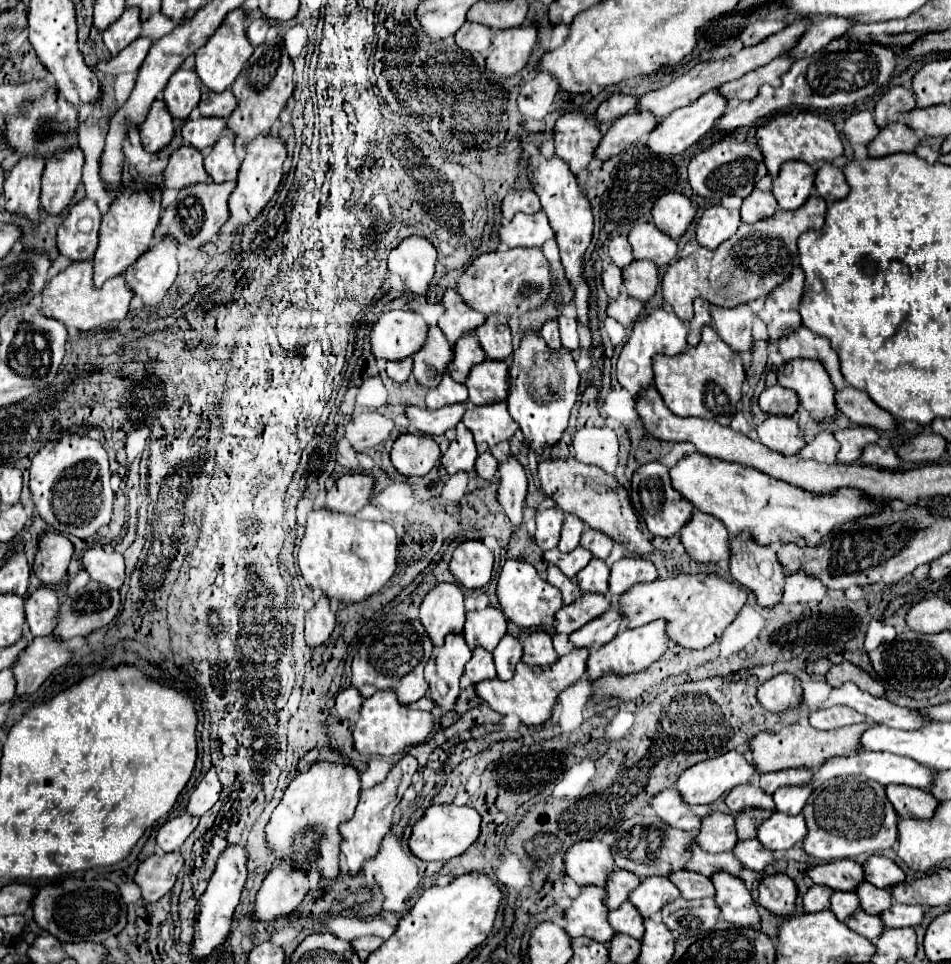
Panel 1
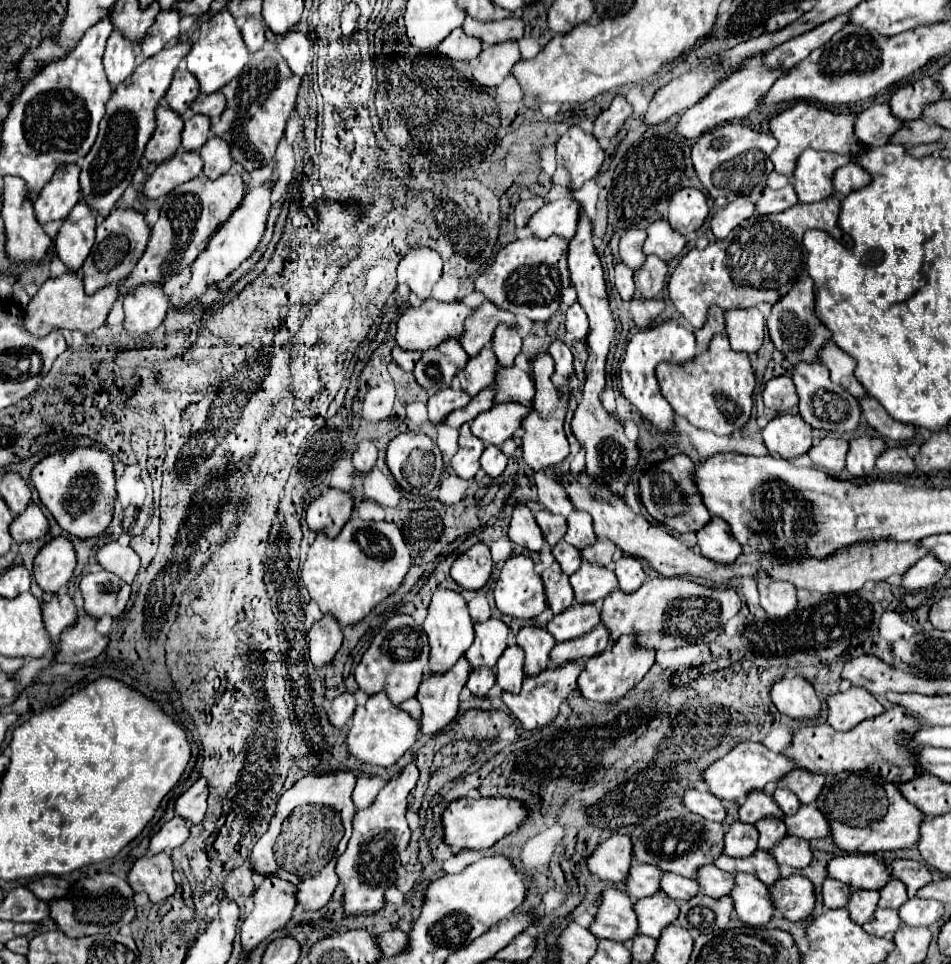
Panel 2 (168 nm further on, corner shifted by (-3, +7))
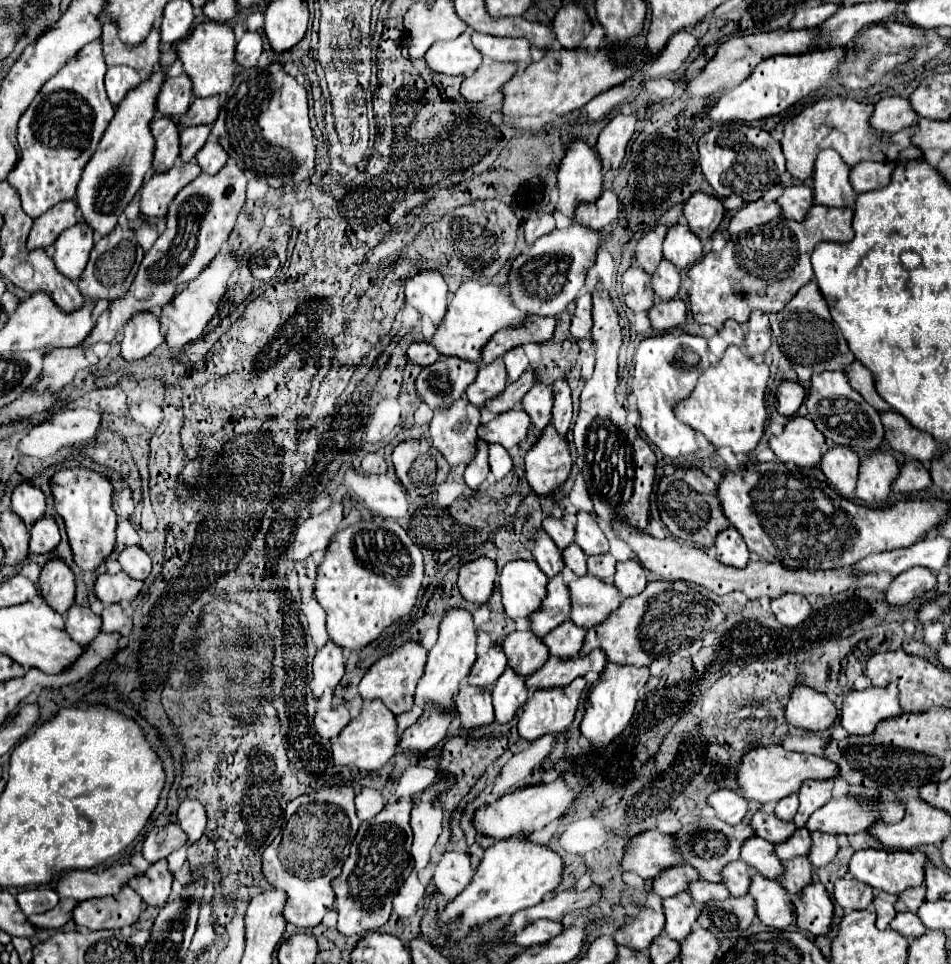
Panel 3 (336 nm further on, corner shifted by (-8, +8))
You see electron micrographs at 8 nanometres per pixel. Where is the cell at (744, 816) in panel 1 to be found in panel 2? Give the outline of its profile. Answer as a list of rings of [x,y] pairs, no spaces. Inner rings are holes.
[[[767,817],[761,819],[759,823],[755,823],[757,831],[759,831],[759,849],[761,851],[769,851],[771,847],[775,847],[775,843],[779,843],[779,839],[787,837],[787,827],[783,821]]]

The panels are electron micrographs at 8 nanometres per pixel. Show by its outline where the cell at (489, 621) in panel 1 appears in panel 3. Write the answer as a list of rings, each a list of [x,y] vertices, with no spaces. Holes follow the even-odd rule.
[[[494,644],[488,648],[486,654],[476,658],[468,676],[468,684],[478,684],[478,686],[494,684],[504,670],[506,670],[506,654],[502,652],[500,644]]]

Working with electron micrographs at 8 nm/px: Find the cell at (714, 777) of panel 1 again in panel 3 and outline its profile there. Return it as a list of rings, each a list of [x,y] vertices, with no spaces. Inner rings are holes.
[[[768,744],[768,746],[754,746],[750,748],[736,770],[736,782],[740,784],[740,792],[746,800],[756,800],[760,804],[776,802],[800,788],[800,784],[808,778],[812,780],[826,780],[836,778],[838,770],[834,762],[828,762],[822,756],[812,754],[800,754],[800,752],[788,752],[780,744]]]

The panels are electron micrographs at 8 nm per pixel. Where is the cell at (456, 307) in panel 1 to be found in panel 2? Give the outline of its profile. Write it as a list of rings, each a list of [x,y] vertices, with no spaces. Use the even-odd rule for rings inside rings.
[[[485,301],[479,309],[475,309],[475,313],[467,319],[465,335],[459,339],[461,347],[467,351],[469,357],[479,355],[479,351],[491,343],[495,327],[499,323],[503,323],[507,327],[517,327],[515,315],[509,311],[503,311],[501,307],[493,305],[491,301]]]

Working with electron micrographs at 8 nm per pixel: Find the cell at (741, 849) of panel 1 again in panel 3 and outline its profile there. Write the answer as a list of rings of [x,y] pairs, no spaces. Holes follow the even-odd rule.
[[[812,832],[812,848],[808,852],[808,860],[812,862],[812,866],[816,868],[826,866],[836,856],[836,852],[838,852],[838,844],[834,834]]]

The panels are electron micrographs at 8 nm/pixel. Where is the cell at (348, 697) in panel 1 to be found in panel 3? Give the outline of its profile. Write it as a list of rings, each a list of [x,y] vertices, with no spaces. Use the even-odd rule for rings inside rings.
[[[342,704],[332,710],[318,710],[314,726],[322,738],[336,738],[348,726],[348,722],[350,722],[350,712]]]

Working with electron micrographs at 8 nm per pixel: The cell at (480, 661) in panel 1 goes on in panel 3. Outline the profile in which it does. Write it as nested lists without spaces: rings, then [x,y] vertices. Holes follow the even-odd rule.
[[[464,684],[456,696],[456,708],[462,720],[462,730],[488,726],[494,722],[492,686]]]

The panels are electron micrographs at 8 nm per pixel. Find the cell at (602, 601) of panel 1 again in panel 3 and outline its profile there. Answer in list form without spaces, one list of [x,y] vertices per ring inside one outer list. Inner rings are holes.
[[[566,620],[564,624],[556,626],[552,632],[548,632],[542,640],[548,646],[550,654],[558,658],[574,658],[580,648],[584,646],[586,638],[586,628],[572,624],[572,620]]]

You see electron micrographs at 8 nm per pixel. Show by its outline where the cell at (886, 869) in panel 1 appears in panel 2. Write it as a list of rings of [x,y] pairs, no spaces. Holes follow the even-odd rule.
[[[899,859],[899,861],[893,861],[891,863],[891,869],[893,869],[893,877],[895,879],[901,879],[909,889],[909,895],[915,897],[915,893],[925,887],[927,883],[933,881],[933,875],[931,871],[927,869],[927,865],[923,861],[905,861],[905,859]]]

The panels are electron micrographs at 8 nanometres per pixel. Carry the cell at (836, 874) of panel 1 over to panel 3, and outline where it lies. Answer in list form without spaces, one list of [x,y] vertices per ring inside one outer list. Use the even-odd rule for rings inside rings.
[[[858,850],[854,852],[854,856],[850,858],[850,874],[872,886],[872,888],[878,888],[878,890],[884,890],[884,892],[890,892],[890,894],[900,894],[902,890],[910,888],[910,886],[920,886],[924,882],[924,866],[926,866],[926,858],[924,854],[916,852],[892,852],[892,850]]]

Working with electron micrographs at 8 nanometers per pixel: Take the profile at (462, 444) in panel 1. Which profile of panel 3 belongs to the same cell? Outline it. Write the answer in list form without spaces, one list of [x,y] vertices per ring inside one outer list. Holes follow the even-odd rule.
[[[484,440],[476,442],[476,454],[472,458],[472,462],[466,466],[464,470],[464,480],[466,484],[474,490],[482,484],[482,480],[488,476],[490,466],[488,466],[488,444]]]

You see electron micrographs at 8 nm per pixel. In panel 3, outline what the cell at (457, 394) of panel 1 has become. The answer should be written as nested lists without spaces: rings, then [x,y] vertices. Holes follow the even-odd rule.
[[[458,398],[450,406],[440,406],[434,410],[430,438],[450,466],[466,466],[474,454],[478,426],[480,408],[466,398]]]

